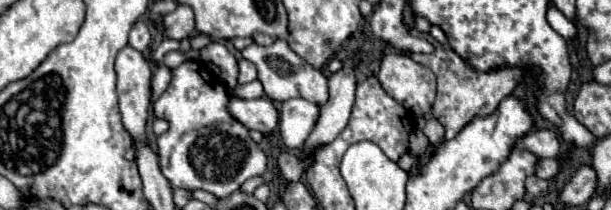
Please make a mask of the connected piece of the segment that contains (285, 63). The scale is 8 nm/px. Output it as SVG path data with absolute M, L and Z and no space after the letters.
M277 39L273 45L269 47L261 47L261 45L249 45L243 51L243 57L251 63L255 63L257 73L259 73L259 81L263 83L265 93L273 99L273 101L285 101L291 97L301 97L307 99L315 105L325 105L327 103L327 75L323 75L323 71L315 69L313 65L309 65L305 59L301 59L283 39Z

